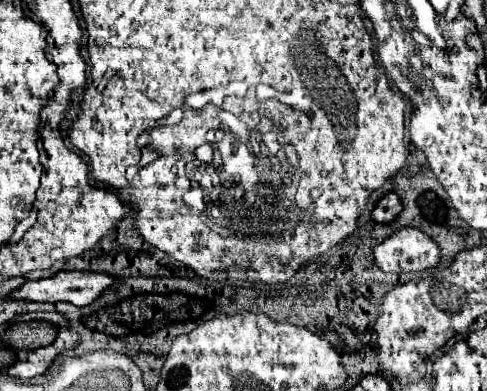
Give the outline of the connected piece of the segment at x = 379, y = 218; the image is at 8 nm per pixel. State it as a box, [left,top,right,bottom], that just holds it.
[371,191,401,223]

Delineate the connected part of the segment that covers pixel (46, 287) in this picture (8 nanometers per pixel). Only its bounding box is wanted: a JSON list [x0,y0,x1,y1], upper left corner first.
[9,271,115,307]

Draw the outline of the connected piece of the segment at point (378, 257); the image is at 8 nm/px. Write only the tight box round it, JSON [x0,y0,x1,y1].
[373,227,439,271]

